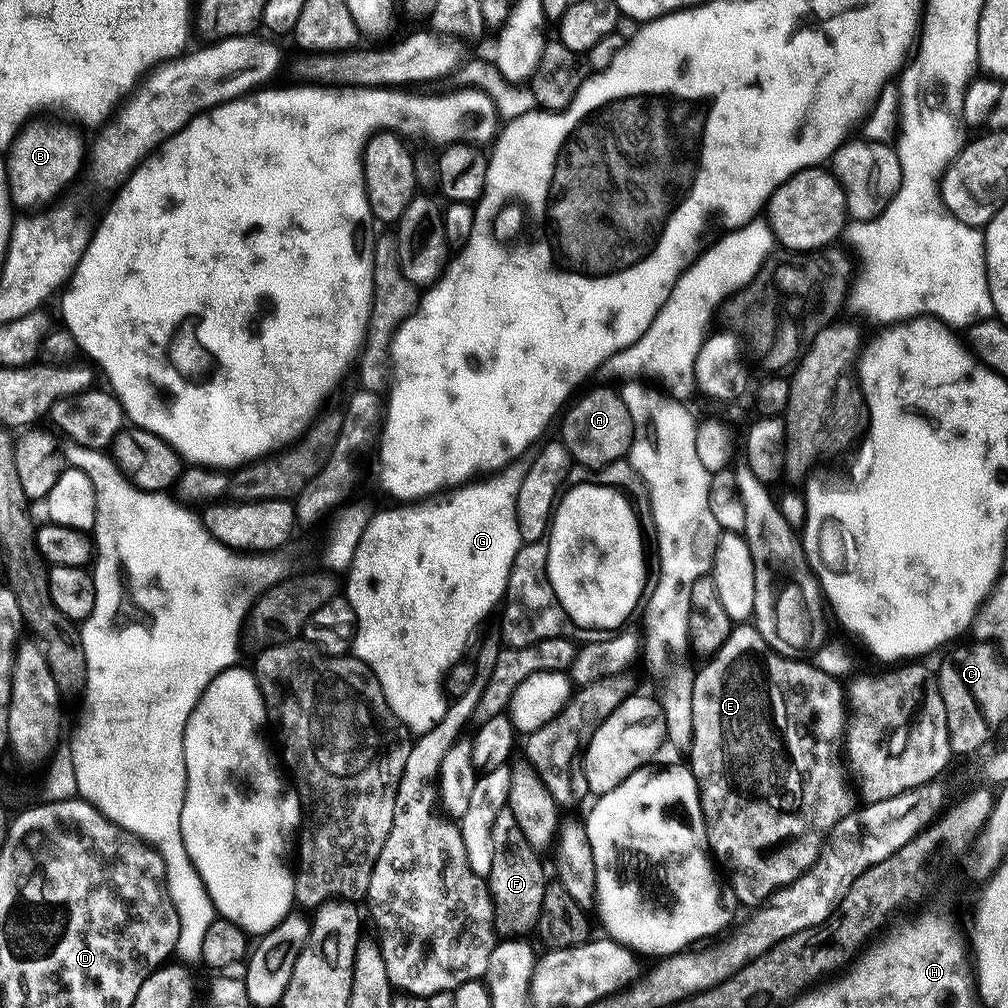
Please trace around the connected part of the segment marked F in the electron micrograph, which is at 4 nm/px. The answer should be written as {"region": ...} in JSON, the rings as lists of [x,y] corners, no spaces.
{"region":[[[503,811],[494,818],[494,830],[492,831],[494,842],[494,862],[490,866],[490,874],[486,878],[488,891],[492,894],[492,909],[496,919],[496,931],[504,938],[524,938],[528,931],[535,929],[540,922],[540,911],[542,910],[542,898],[546,887],[544,880],[544,864],[540,861],[541,853],[532,848],[530,842],[522,832],[514,814],[510,811]]]}

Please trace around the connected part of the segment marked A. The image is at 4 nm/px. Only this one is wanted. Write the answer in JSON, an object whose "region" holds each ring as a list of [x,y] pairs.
{"region":[[[615,387],[596,388],[593,392],[586,393],[577,404],[569,403],[563,416],[559,421],[558,436],[579,467],[581,464],[584,468],[604,468],[607,464],[616,464],[627,457],[632,445],[634,426],[630,410],[626,410],[626,402],[622,402]]]}

